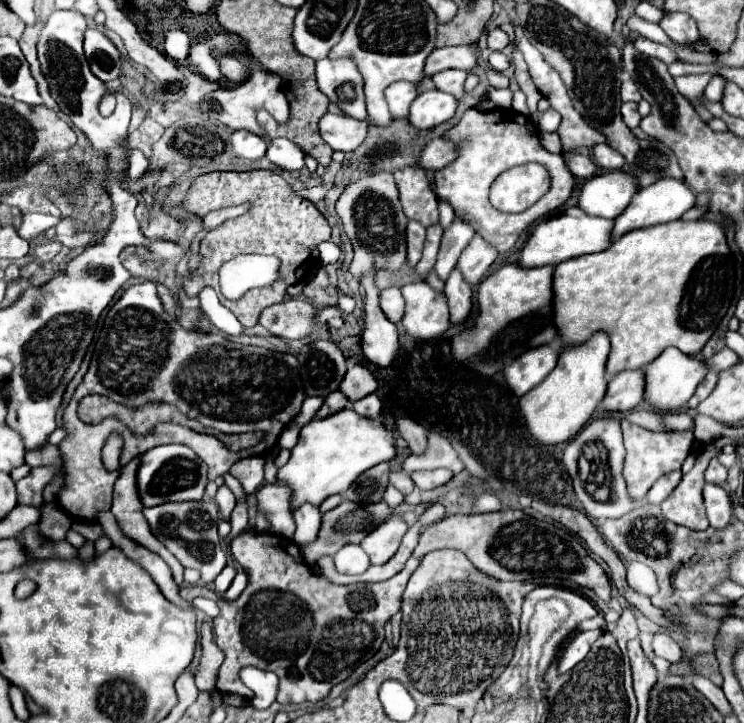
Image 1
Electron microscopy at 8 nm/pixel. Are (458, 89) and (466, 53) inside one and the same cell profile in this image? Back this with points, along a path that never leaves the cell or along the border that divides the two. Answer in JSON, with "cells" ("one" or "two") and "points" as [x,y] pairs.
{"cells":"two","points":[[429,79],[432,76],[434,76],[434,74],[442,72],[442,70],[452,68],[467,70],[469,72]]}

